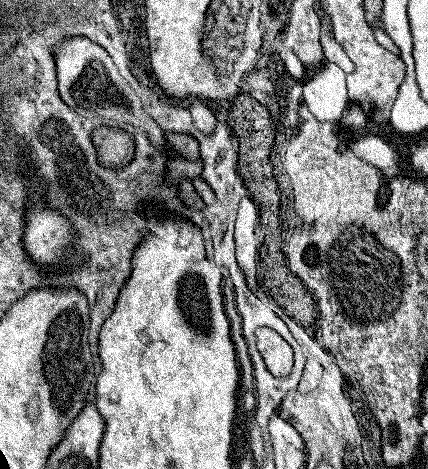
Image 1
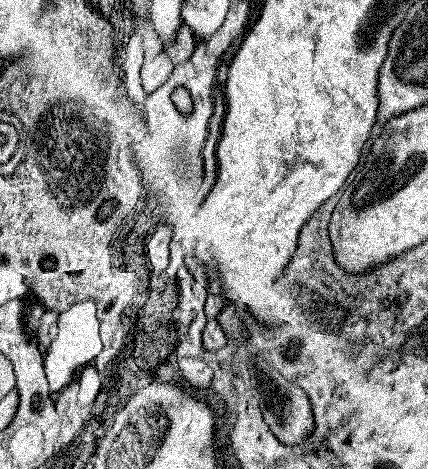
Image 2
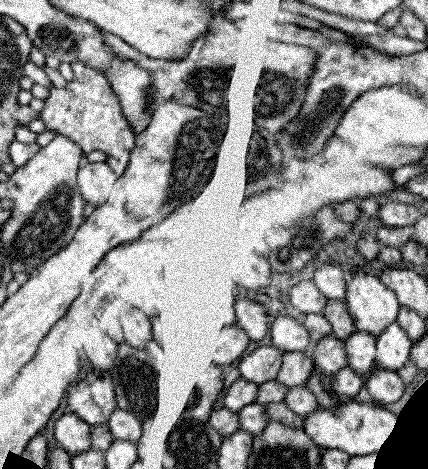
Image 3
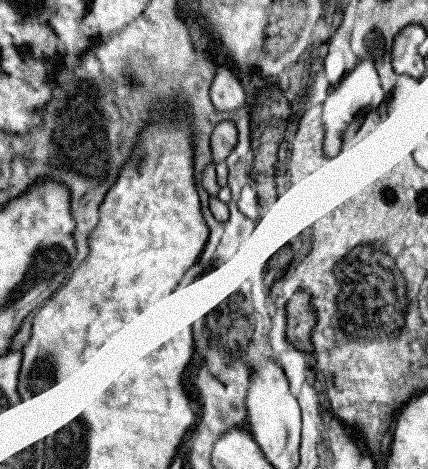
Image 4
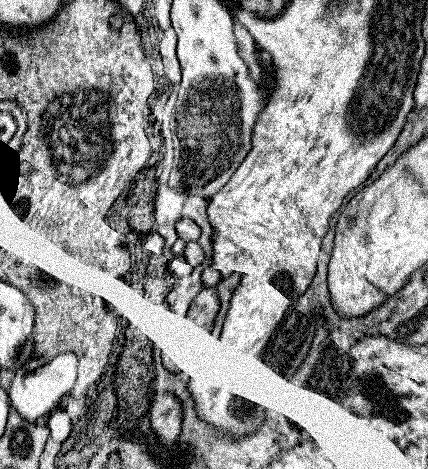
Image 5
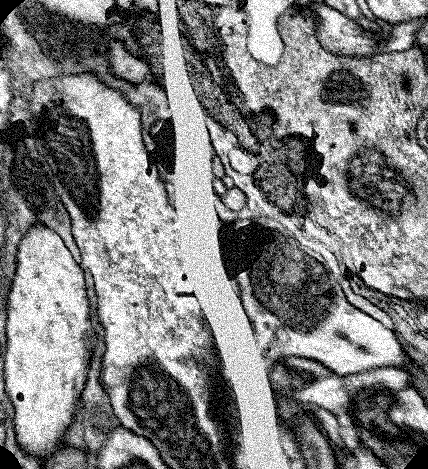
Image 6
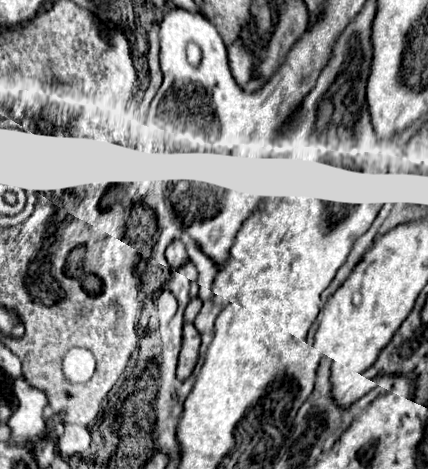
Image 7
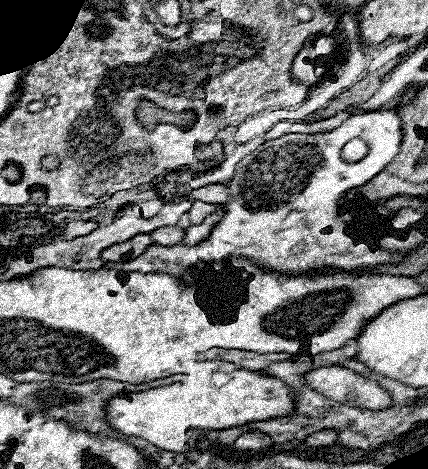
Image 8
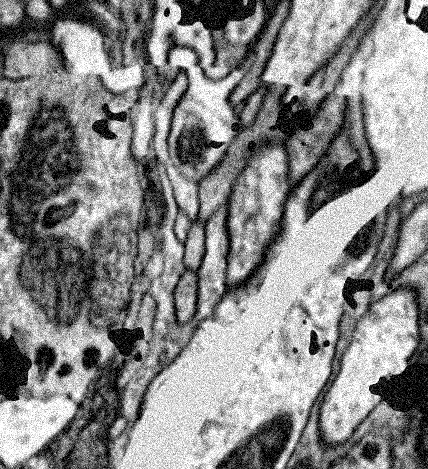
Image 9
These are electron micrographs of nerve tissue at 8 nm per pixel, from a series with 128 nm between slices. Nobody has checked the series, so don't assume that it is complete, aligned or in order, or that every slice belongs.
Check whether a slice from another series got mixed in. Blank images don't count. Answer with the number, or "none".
3

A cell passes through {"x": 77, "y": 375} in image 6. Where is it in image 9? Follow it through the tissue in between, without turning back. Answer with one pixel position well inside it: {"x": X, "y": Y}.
{"x": 376, "y": 361}

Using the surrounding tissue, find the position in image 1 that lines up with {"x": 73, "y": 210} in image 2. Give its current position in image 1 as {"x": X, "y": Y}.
{"x": 342, "y": 213}

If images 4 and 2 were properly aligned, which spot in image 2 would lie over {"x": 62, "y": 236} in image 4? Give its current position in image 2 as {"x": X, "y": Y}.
{"x": 333, "y": 244}

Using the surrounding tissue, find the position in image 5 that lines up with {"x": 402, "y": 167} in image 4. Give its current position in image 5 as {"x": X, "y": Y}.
{"x": 47, "y": 302}

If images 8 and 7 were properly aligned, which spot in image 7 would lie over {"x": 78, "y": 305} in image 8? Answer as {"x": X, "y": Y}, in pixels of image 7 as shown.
{"x": 220, "y": 418}

